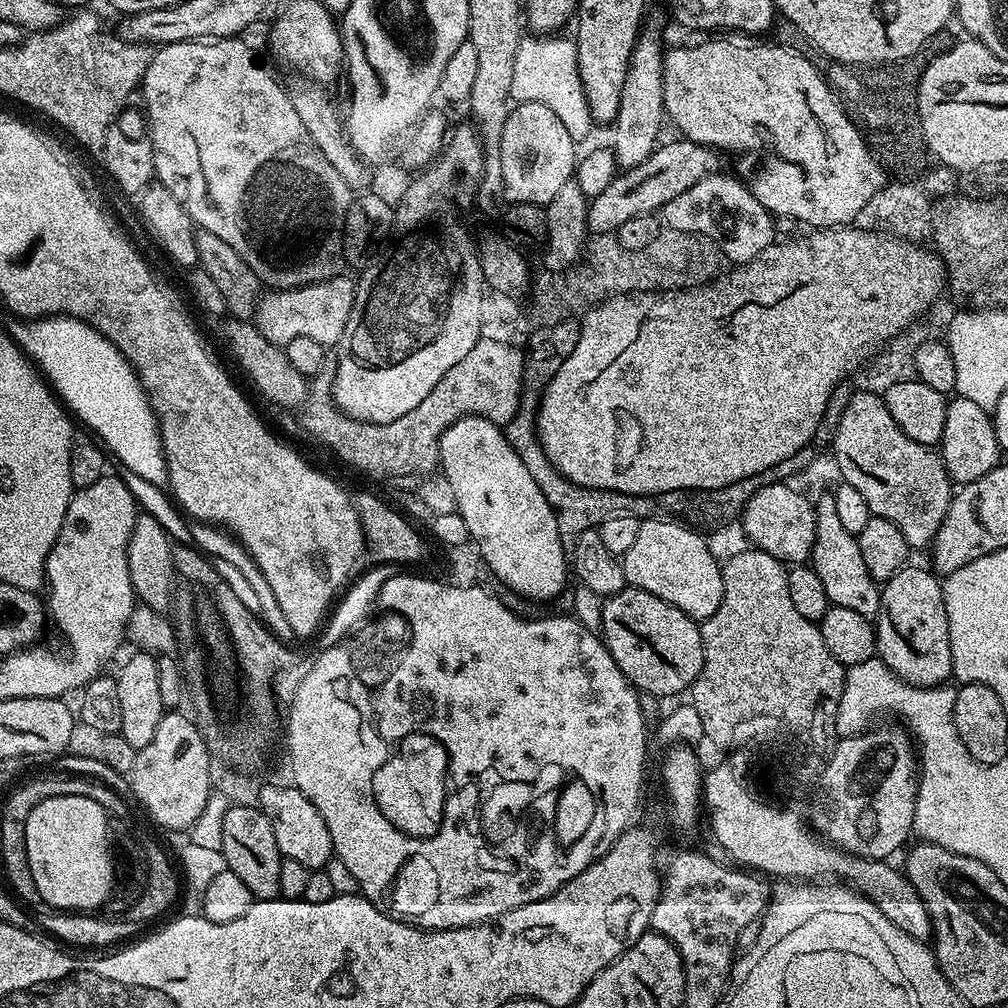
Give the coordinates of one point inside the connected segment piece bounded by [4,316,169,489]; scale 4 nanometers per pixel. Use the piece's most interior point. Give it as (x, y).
(93, 379)

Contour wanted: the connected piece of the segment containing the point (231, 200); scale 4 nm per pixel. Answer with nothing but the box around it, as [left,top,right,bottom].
[142,36,350,289]

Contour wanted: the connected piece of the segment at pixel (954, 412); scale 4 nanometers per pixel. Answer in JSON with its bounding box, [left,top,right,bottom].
[938,396,1002,486]

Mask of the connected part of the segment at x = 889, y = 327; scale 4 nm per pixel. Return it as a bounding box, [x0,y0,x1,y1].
[535,226,946,498]

